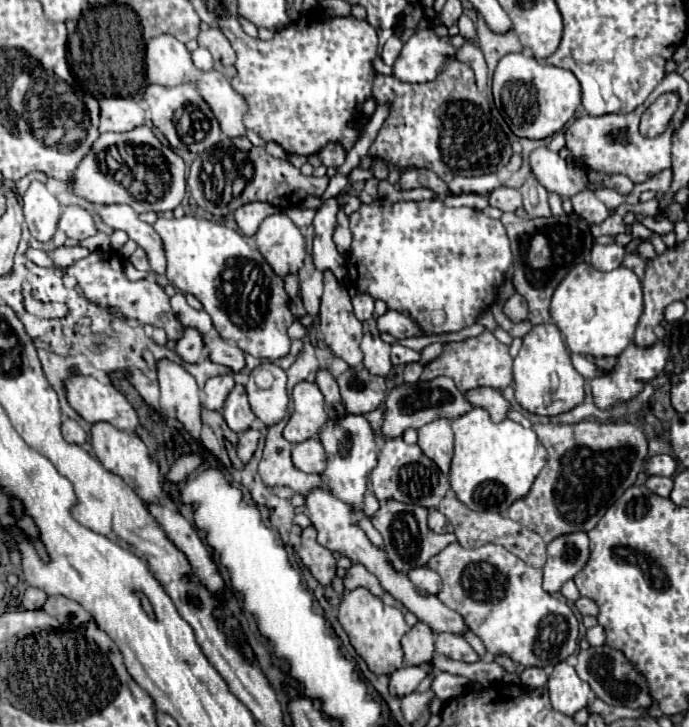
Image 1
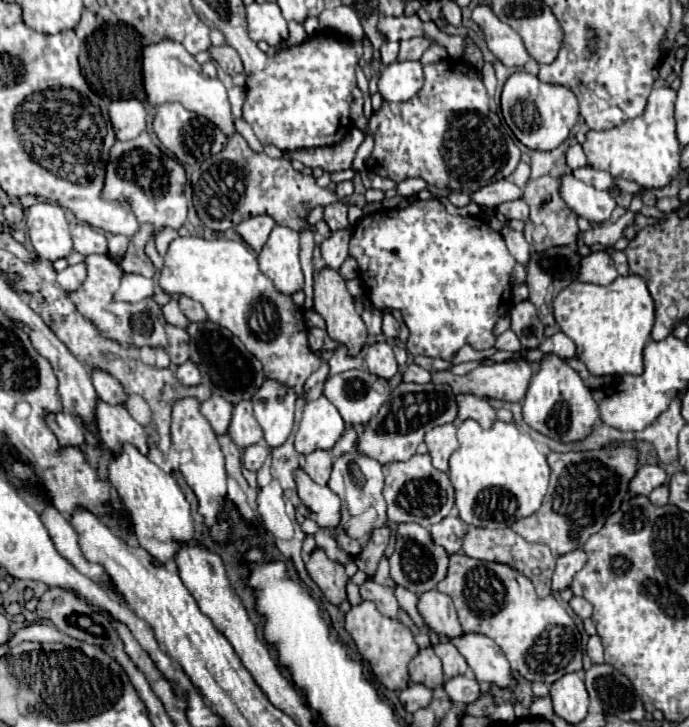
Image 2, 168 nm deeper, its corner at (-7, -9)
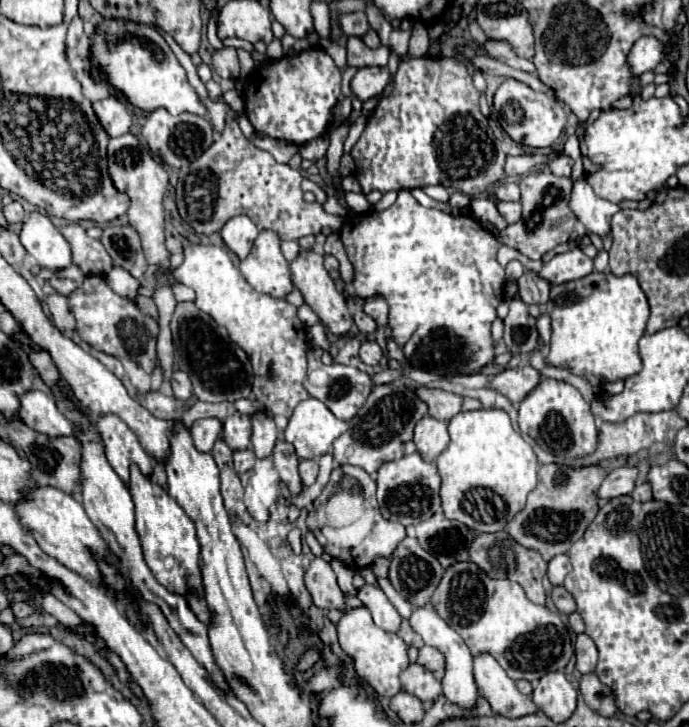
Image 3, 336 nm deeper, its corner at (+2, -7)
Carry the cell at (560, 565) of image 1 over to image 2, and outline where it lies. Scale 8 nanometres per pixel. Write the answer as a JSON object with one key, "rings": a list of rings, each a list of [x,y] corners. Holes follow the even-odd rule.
{"rings":[[[574,550],[574,552],[568,552],[568,554],[560,556],[558,562],[556,562],[554,576],[552,576],[552,588],[558,590],[558,592],[568,588],[574,574],[580,572],[584,564],[586,564],[586,554],[582,550]]]}

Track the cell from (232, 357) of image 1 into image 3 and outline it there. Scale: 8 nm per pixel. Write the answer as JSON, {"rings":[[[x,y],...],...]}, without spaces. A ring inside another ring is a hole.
{"rings":[[[193,302],[177,304],[173,320],[173,348],[175,364],[179,370],[187,372],[193,382],[193,394],[203,402],[235,402],[251,396],[253,368],[247,354],[229,338],[227,330],[219,326],[211,316],[199,312]]]}

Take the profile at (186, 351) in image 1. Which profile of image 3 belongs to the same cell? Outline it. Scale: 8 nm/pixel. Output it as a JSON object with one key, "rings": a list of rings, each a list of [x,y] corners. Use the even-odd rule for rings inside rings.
{"rings":[[[175,370],[173,376],[171,376],[171,386],[173,386],[173,392],[175,392],[175,398],[179,400],[187,400],[193,396],[193,386],[191,386],[191,380],[185,372],[181,370]]]}

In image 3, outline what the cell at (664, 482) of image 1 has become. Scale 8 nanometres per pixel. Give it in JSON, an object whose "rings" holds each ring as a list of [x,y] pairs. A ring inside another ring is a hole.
{"rings":[[[643,482],[643,484],[639,484],[631,496],[633,496],[635,500],[639,500],[639,502],[647,502],[647,500],[653,500],[651,484],[649,484],[649,482]]]}

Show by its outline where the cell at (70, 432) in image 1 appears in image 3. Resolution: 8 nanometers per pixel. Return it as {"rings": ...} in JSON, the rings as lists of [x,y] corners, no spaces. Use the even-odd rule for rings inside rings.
{"rings":[[[31,390],[21,396],[19,408],[21,420],[47,436],[73,436],[71,422],[59,412],[51,394],[41,390]]]}

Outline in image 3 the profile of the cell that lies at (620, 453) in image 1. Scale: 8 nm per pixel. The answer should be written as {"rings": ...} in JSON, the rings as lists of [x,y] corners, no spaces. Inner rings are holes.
{"rings":[[[545,464],[539,468],[539,484],[529,494],[527,506],[515,514],[515,518],[505,526],[511,538],[521,546],[541,552],[543,560],[551,560],[557,554],[569,552],[571,544],[579,540],[591,520],[597,516],[597,490],[605,480],[607,472],[601,466],[581,466],[571,468],[563,464]]]}

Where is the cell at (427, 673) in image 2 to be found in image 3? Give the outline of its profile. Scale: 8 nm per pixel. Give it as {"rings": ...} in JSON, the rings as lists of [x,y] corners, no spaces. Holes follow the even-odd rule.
{"rings":[[[417,662],[409,664],[399,678],[403,690],[419,696],[419,700],[423,702],[433,702],[441,694],[441,682],[433,676],[431,670],[427,670]]]}

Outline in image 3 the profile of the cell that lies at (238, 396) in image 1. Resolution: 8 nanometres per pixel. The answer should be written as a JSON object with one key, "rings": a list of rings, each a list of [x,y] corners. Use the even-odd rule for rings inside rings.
{"rings":[[[233,412],[223,422],[223,440],[231,450],[251,446],[251,420],[247,414]]]}

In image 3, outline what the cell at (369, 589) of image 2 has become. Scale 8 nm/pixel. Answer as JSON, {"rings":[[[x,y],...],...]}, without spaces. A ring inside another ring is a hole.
{"rings":[[[363,584],[357,592],[357,598],[369,608],[369,612],[379,628],[383,628],[387,632],[397,632],[397,628],[401,624],[401,616],[379,586]]]}

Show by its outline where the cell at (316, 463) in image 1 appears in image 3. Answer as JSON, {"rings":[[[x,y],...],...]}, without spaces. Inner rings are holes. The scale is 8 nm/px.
{"rings":[[[299,460],[299,474],[301,474],[301,480],[303,480],[303,486],[311,486],[317,478],[317,462],[315,460]]]}

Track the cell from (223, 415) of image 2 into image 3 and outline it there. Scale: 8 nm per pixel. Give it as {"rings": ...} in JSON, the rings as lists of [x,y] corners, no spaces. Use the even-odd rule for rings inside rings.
{"rings":[[[201,418],[193,422],[189,432],[199,452],[211,452],[215,440],[221,436],[221,422],[217,418]]]}

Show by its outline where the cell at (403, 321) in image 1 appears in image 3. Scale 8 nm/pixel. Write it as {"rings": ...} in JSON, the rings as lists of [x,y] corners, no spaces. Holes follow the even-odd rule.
{"rings":[[[381,296],[365,300],[365,306],[363,306],[363,312],[369,314],[379,326],[387,326],[387,314],[389,314],[387,310],[389,310],[387,302]]]}

